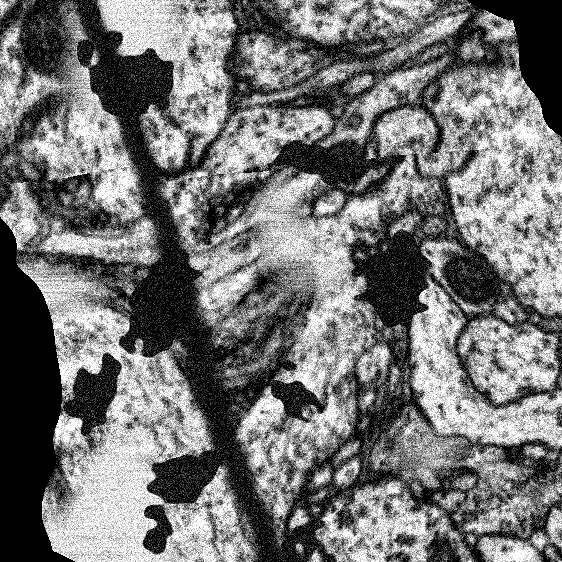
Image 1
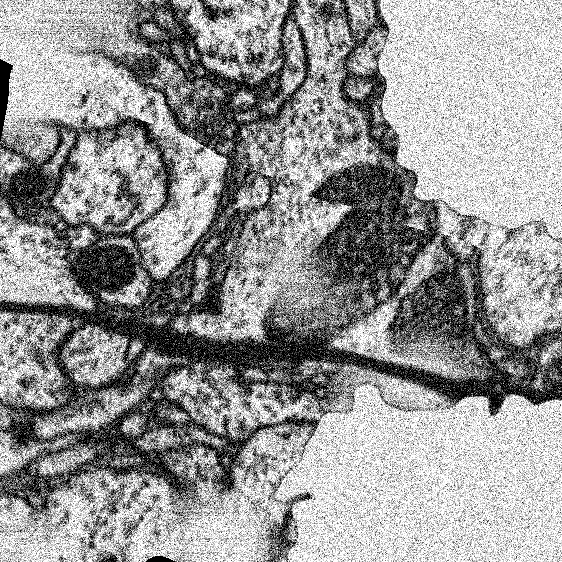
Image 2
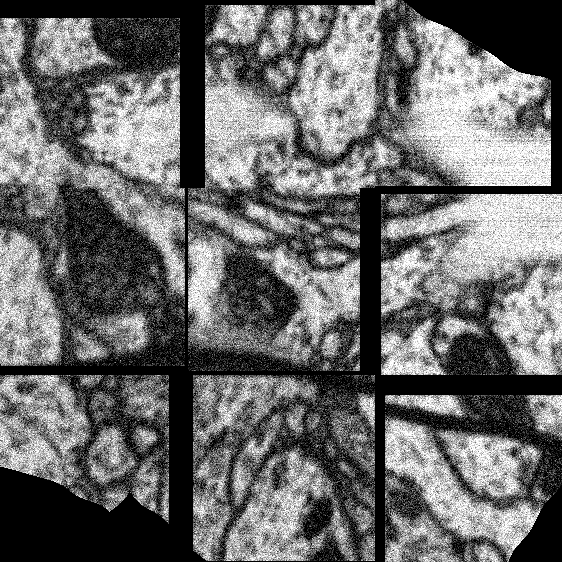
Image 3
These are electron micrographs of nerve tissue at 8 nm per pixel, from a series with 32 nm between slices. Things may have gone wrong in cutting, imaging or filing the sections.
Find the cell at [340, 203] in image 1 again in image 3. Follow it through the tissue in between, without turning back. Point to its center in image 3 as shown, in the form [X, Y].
[330, 258]

